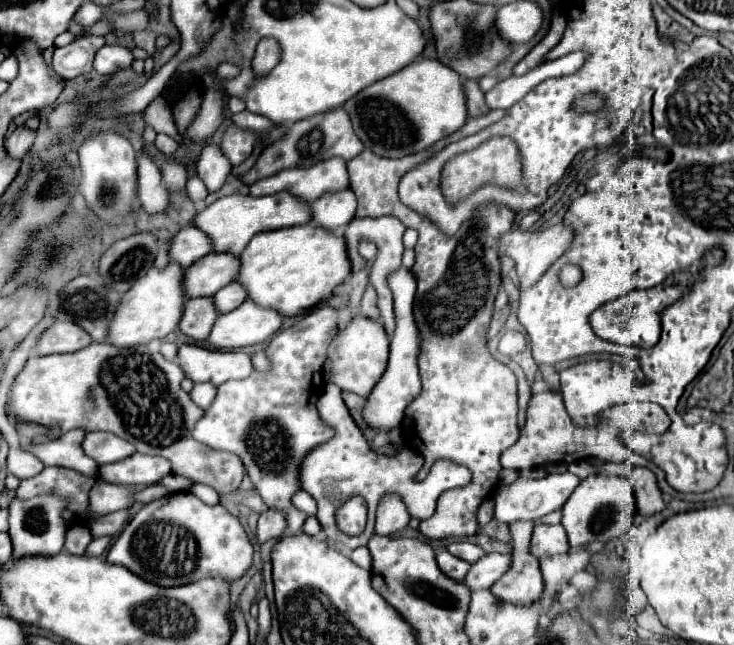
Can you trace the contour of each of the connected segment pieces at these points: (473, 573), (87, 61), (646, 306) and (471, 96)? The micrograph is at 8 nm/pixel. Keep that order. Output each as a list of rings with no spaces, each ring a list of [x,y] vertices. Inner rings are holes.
[[[486,554],[484,560],[476,562],[470,566],[466,578],[462,584],[470,588],[470,592],[490,588],[492,582],[496,582],[510,566],[510,556],[496,556],[496,554]]]
[[[84,36],[70,42],[64,48],[56,48],[52,56],[52,70],[62,80],[72,80],[76,76],[88,74],[96,52],[106,44],[102,36]]]
[[[700,266],[686,270],[684,274],[676,274],[668,278],[668,282],[654,286],[650,290],[634,290],[626,296],[616,298],[614,302],[606,302],[600,308],[596,308],[590,316],[590,324],[594,332],[608,342],[624,344],[624,346],[638,346],[638,348],[652,348],[658,342],[660,336],[660,306],[666,306],[668,302],[674,302],[674,298],[680,298],[680,294],[686,290],[688,284],[694,282],[696,272]]]
[[[462,80],[464,92],[466,92],[466,108],[470,116],[482,116],[488,112],[488,106],[484,102],[484,92],[478,88],[476,80]]]

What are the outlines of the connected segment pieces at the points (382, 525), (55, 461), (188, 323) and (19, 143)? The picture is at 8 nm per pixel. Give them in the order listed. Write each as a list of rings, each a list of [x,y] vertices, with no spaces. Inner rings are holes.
[[[388,496],[380,502],[380,510],[376,514],[376,534],[392,536],[404,530],[410,522],[410,514],[404,510],[404,504],[396,496]]]
[[[72,430],[58,440],[44,444],[24,444],[22,448],[38,456],[46,466],[62,466],[62,468],[78,470],[84,476],[96,476],[98,464],[84,454],[82,440],[84,440],[84,432]]]
[[[190,298],[184,302],[178,328],[182,334],[194,340],[204,340],[210,334],[216,316],[218,314],[212,306],[212,298]]]
[[[20,126],[6,138],[4,146],[6,146],[8,154],[12,154],[12,158],[22,160],[26,156],[26,152],[30,150],[30,146],[34,144],[34,136],[36,136],[36,130]]]

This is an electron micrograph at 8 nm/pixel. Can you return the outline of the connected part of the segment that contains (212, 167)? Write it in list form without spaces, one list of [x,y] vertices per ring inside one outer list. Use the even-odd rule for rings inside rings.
[[[206,142],[202,148],[200,158],[196,162],[197,174],[204,180],[210,192],[216,192],[224,184],[226,176],[232,172],[232,164],[228,162],[228,158],[222,153],[218,144]],[[210,186],[218,186],[218,188],[210,188]]]

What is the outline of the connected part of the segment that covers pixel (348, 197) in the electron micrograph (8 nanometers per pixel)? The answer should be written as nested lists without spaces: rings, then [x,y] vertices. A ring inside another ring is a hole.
[[[342,190],[340,194],[326,194],[320,202],[312,202],[310,206],[312,222],[328,232],[338,232],[348,226],[356,216],[356,196],[352,190]]]

